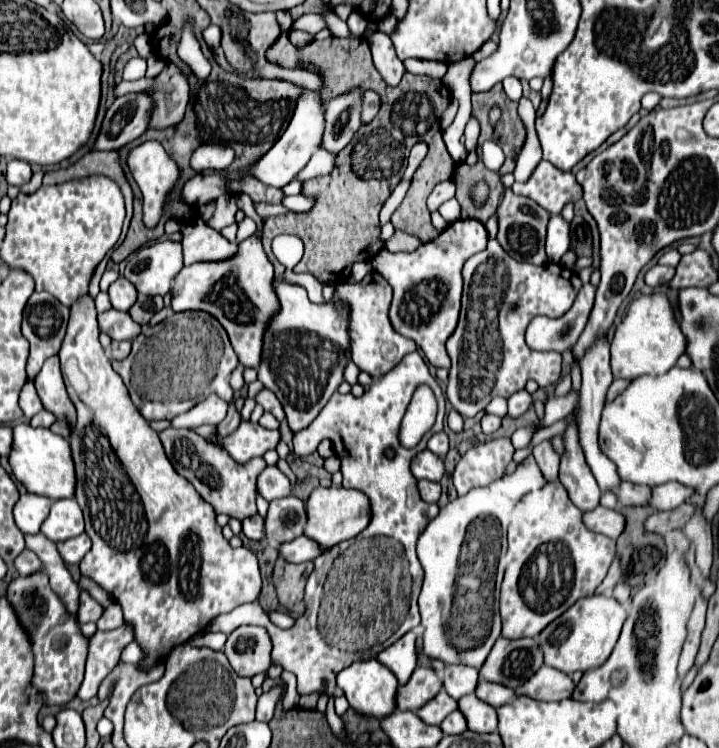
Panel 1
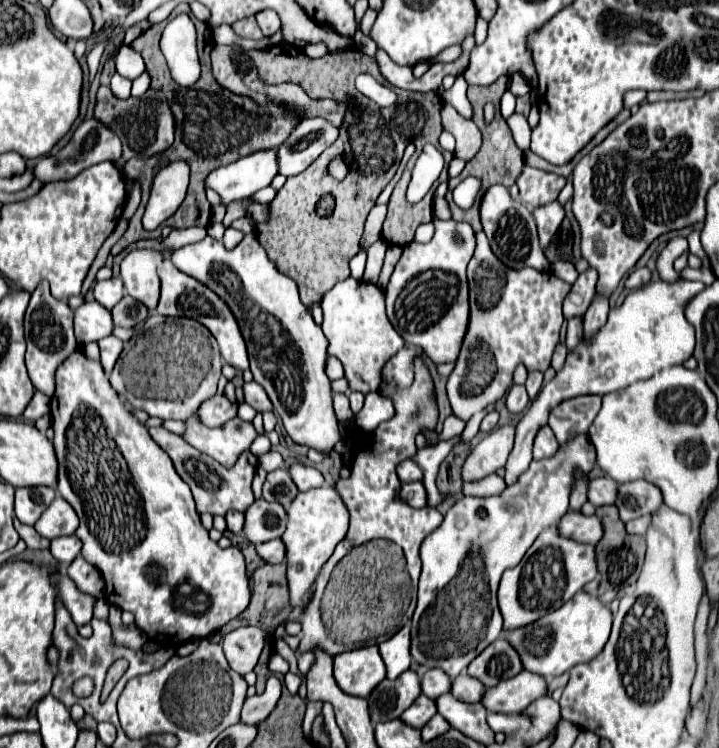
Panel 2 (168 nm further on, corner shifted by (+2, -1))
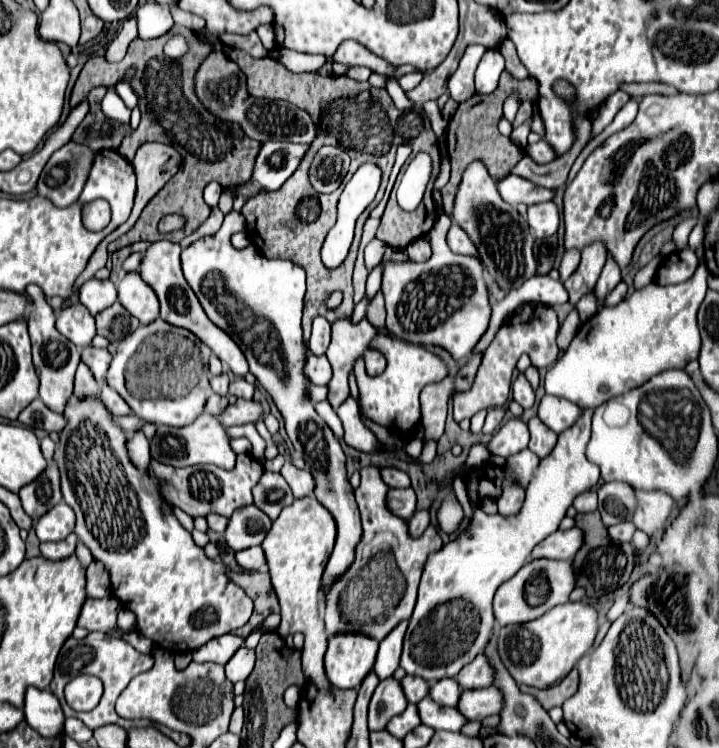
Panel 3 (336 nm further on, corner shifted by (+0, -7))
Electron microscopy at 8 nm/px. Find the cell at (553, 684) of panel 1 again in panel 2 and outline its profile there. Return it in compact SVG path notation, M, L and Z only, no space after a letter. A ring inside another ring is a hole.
M524 670L518 676L508 678L494 688L488 688L482 698L482 704L490 712L516 714L516 712L524 712L534 700L544 696L548 696L546 678Z

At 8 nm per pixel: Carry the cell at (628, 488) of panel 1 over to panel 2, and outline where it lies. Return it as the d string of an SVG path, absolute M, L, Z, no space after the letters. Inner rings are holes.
M602 476L596 480L590 480L590 488L588 488L588 500L596 506L606 506L606 504L614 504L616 502L616 490L618 490L618 482Z

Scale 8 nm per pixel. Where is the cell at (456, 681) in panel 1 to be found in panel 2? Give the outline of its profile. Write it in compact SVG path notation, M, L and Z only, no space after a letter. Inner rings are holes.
M432 668L422 676L422 692L428 698L438 698L440 694L448 694L448 686L450 686L452 678L448 674L444 674L440 668Z

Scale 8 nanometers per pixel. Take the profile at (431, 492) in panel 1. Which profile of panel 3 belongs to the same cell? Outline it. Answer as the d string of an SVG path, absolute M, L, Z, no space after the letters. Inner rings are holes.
M412 488L390 490L386 494L386 506L390 508L390 512L394 512L394 516L410 520L410 516L414 514L414 508L416 508L416 494Z

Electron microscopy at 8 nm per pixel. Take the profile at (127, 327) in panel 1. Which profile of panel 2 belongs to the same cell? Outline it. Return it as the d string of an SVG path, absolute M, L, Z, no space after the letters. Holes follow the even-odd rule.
M88 300L74 310L74 332L78 344L88 344L112 336L112 330L114 322L110 310L100 306L96 300Z

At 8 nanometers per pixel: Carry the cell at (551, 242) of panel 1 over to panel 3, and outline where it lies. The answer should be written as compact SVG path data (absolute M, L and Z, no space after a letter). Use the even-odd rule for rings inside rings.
M540 202L534 206L528 206L528 224L536 238L546 238L556 234L560 226L558 208L554 202Z

